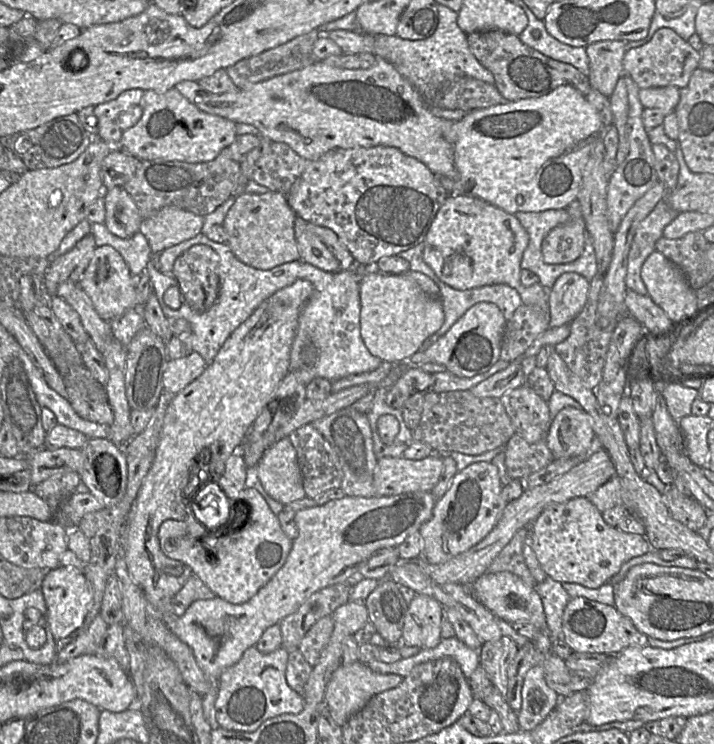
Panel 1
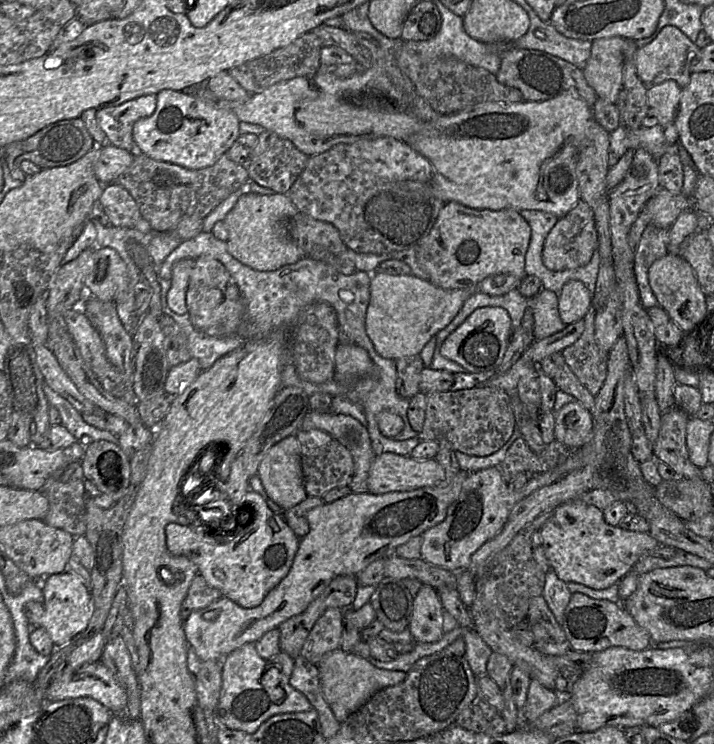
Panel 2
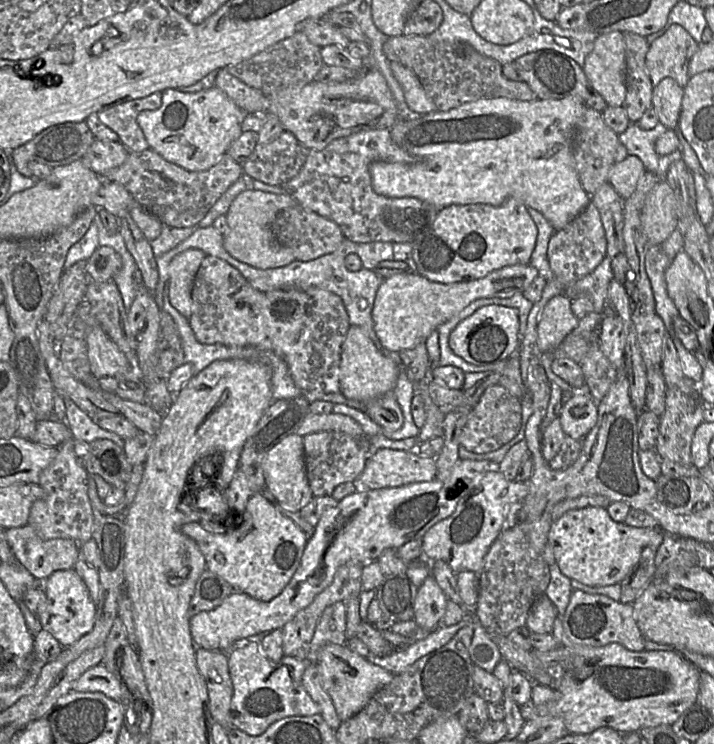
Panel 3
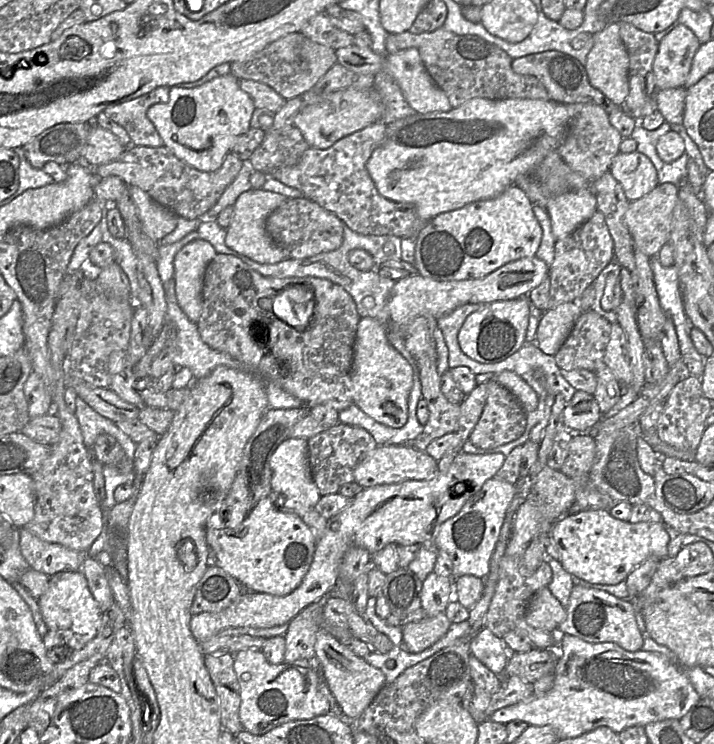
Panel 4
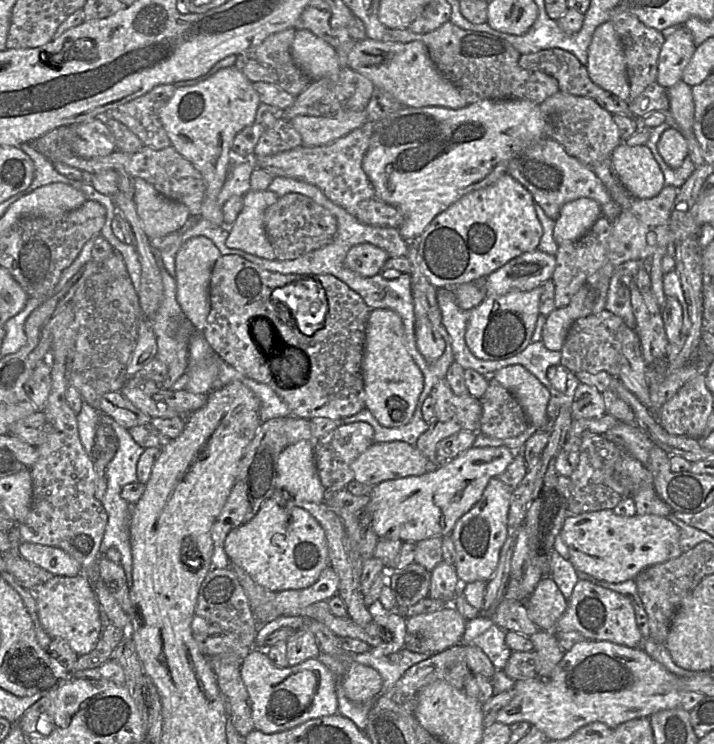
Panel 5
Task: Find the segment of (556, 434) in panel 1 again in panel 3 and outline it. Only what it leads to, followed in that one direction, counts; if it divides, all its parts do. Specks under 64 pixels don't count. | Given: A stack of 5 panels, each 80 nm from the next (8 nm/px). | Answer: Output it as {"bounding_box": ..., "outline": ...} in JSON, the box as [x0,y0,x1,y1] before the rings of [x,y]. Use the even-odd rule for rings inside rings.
{"bounding_box":[560,386,597,439],"outline":[[[586,386],[574,389],[573,396],[562,406],[560,424],[566,436],[583,439],[597,422],[597,404]]]}

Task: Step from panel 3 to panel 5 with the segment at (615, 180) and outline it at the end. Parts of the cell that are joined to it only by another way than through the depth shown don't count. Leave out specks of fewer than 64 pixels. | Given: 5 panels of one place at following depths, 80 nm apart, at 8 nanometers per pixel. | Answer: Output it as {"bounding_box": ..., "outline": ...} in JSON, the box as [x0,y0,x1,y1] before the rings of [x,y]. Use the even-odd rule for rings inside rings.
{"bounding_box":[611,142,665,199],"outline":[[[621,142],[611,158],[619,181],[634,199],[655,197],[665,186],[663,173],[645,144],[628,146]]]}

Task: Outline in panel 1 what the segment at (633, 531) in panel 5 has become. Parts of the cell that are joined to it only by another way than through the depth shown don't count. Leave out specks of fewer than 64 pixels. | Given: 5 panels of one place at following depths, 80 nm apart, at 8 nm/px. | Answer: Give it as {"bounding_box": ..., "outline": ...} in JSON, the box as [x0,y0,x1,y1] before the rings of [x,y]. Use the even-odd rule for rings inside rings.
{"bounding_box":[527,497,652,589],"outline":[[[587,497],[548,505],[527,527],[527,543],[548,577],[596,589],[616,575],[623,564],[652,550],[646,536],[626,533],[608,525]]]}

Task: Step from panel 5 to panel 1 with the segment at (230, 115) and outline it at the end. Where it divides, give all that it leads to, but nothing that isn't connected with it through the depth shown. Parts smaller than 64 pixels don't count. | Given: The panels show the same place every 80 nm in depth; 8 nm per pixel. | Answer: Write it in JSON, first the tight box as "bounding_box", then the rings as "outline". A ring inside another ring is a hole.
{"bounding_box":[117,88,237,162],"outline":[[[175,88],[164,93],[144,91],[142,107],[140,120],[123,133],[117,146],[139,160],[208,162],[229,147],[237,136],[235,122],[201,111]]]}

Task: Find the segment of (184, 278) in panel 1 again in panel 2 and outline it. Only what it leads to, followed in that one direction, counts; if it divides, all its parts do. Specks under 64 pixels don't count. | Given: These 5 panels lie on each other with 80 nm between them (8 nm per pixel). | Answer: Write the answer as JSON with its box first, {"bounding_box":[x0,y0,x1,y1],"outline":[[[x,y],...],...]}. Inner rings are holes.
{"bounding_box":[186,255,245,337],"outline":[[[209,255],[195,259],[186,291],[186,306],[192,325],[215,337],[235,333],[245,312],[245,304],[234,279],[220,261]]]}

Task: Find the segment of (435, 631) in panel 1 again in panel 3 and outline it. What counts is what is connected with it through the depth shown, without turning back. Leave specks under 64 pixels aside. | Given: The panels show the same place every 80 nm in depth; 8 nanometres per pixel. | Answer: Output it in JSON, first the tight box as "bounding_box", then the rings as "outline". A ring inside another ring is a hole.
{"bounding_box":[413,574,448,632],"outline":[[[430,574],[419,587],[415,604],[413,620],[417,626],[432,632],[441,626],[448,599],[437,581]]]}

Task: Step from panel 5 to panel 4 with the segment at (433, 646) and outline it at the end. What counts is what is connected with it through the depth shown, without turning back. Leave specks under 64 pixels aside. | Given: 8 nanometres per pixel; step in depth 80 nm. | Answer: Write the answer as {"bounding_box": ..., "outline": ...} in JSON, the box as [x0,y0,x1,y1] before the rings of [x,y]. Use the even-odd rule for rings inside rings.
{"bounding_box":[401,612,451,653],"outline":[[[445,612],[410,622],[402,627],[401,648],[409,653],[421,652],[442,638],[451,624]]]}

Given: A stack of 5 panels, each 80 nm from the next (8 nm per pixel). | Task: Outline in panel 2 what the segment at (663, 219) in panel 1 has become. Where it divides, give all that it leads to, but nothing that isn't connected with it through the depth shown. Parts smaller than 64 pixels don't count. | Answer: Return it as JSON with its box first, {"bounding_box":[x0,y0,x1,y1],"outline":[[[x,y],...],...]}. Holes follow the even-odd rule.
{"bounding_box":[634,225,668,309],"outline":[[[647,225],[635,251],[634,273],[643,306],[648,309],[658,305],[648,282],[648,270],[668,252],[668,229]]]}

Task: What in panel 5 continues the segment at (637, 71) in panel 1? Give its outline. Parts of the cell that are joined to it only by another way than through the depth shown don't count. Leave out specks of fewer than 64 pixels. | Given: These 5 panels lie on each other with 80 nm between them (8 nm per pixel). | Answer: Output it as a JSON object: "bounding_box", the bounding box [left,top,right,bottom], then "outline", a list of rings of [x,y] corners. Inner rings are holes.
{"bounding_box":[656,28,696,89],"outline":[[[680,28],[669,35],[661,48],[656,82],[669,89],[682,80],[683,71],[696,50],[693,35]]]}

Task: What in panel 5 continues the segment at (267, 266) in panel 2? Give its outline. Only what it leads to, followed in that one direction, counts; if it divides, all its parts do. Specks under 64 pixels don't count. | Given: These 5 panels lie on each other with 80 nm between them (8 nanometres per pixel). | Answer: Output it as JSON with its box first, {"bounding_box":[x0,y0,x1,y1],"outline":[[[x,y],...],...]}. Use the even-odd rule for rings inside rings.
{"bounding_box":[226,190,279,260],"outline":[[[270,190],[248,191],[243,196],[243,208],[229,227],[226,245],[260,258],[275,260],[276,255],[264,229],[264,212],[279,199]]]}

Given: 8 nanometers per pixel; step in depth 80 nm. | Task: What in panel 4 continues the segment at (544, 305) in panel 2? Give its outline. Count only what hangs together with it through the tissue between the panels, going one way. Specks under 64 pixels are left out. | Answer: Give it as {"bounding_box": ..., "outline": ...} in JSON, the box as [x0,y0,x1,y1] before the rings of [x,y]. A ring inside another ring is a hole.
{"bounding_box":[536,285,595,355],"outline":[[[593,285],[572,302],[559,304],[543,312],[536,331],[536,345],[547,355],[555,355],[579,317],[592,307],[595,291]]]}

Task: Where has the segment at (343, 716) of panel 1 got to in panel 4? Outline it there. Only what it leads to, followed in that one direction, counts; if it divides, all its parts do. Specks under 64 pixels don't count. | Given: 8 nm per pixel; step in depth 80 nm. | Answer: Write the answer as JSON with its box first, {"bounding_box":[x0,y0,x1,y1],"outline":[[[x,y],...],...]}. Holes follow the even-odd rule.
{"bounding_box":[307,628,386,719],"outline":[[[319,628],[316,633],[314,651],[314,658],[307,660],[315,660],[319,663],[322,678],[335,698],[342,715],[346,719],[358,718],[386,685],[383,672],[355,655],[322,628]]]}

